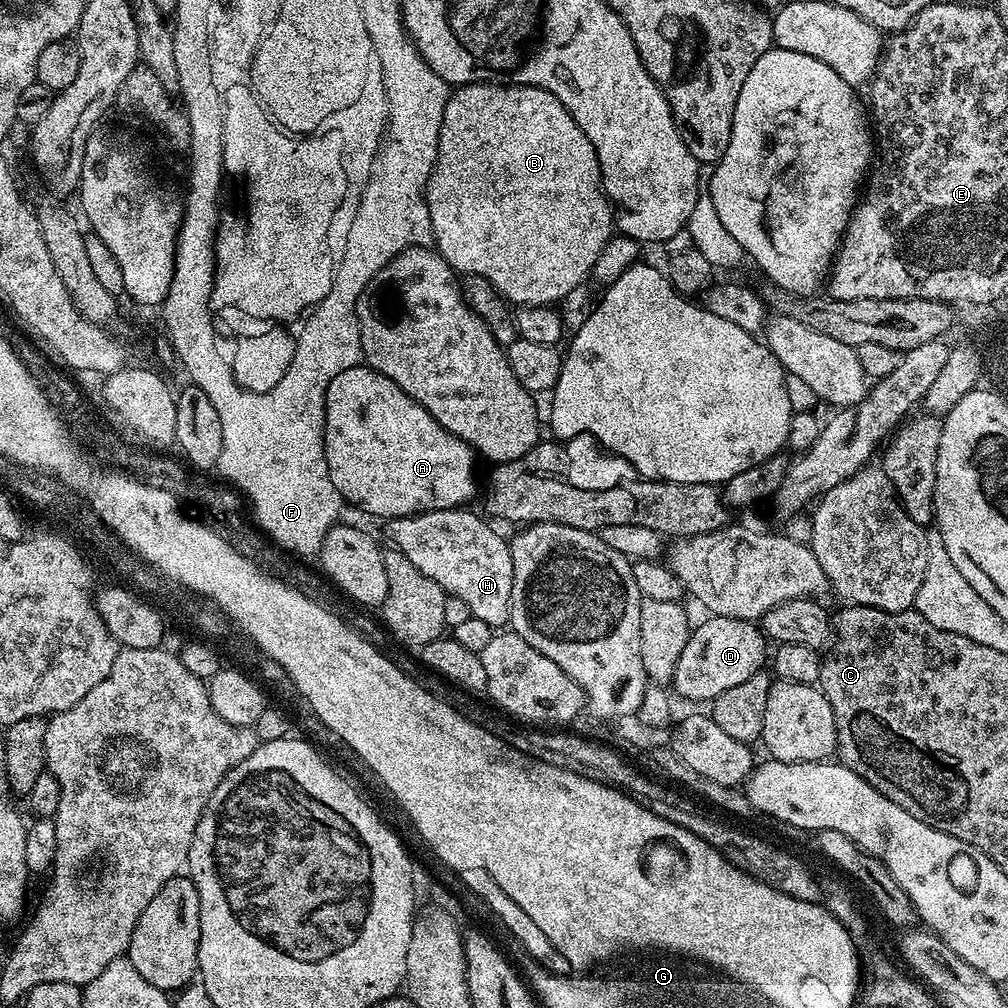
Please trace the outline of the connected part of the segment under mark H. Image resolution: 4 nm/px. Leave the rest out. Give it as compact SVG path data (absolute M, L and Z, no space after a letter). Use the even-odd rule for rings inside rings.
M463 507L418 512L414 516L397 516L389 519L388 536L391 543L426 578L434 578L449 596L462 598L470 606L473 616L482 618L493 630L509 623L514 562L510 558L510 544L503 540L483 515L464 512Z

